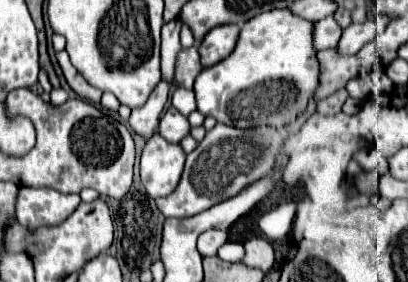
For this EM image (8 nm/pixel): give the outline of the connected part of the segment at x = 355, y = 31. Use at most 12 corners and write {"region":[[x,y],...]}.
{"region":[[376,16],[350,24],[336,46],[338,54],[356,54],[380,34],[390,18]]}

